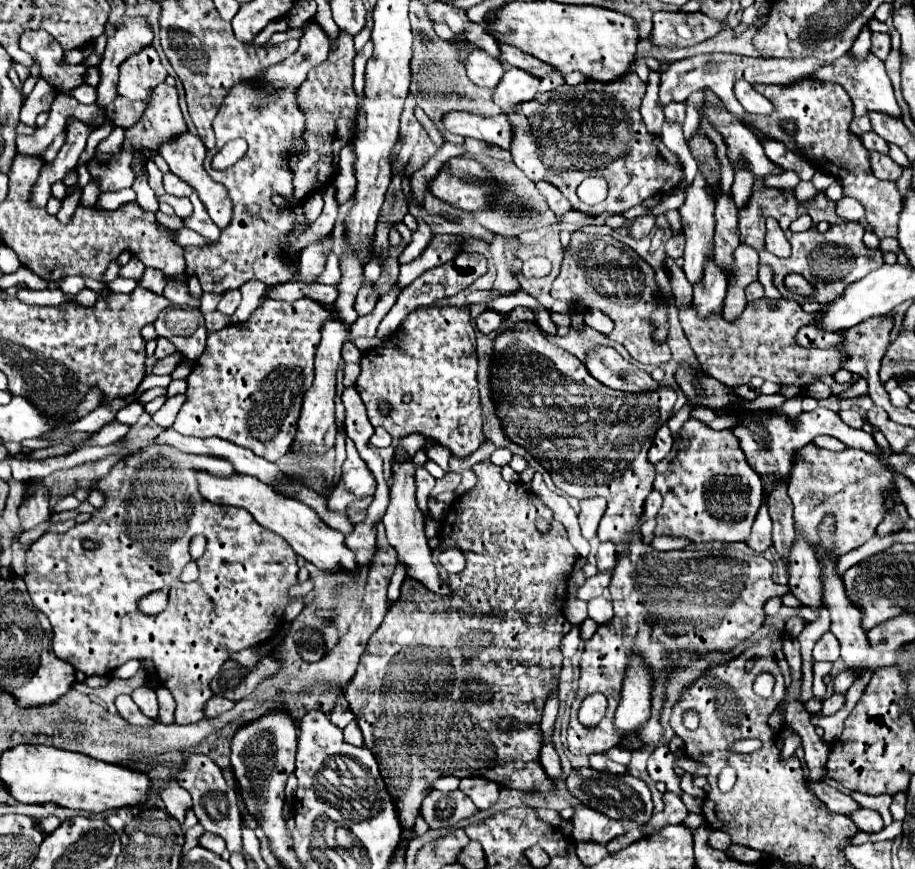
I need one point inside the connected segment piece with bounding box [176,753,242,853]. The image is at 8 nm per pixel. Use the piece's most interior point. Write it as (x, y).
(215, 803)

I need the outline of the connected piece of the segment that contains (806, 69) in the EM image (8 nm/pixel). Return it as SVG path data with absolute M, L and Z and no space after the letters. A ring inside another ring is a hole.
M710 53L710 55L694 55L682 61L674 61L662 71L660 81L660 105L668 105L672 101L686 101L690 93L710 87L724 103L729 111L734 113L742 125L746 113L742 105L737 102L734 95L734 83L744 79L748 83L794 83L794 81L806 81L819 67L825 65L825 61L813 56L798 59L764 59L764 57L742 57L734 53Z

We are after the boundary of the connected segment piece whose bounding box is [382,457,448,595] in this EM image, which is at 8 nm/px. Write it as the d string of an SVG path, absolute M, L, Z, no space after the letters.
M396 457L390 461L390 467L392 467L390 503L388 503L386 515L382 517L382 523L386 527L386 535L388 535L388 543L398 551L398 561L402 561L406 565L406 573L410 577L418 579L428 589L444 595L444 593L448 593L448 587L440 579L438 569L432 561L432 549L428 547L428 541L424 537L424 515L422 515L422 511L418 509L418 503L416 503L416 481L414 481L416 467L414 467L412 459L398 461Z

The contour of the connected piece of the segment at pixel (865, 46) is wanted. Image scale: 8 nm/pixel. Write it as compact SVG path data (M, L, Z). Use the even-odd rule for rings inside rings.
M864 27L860 31L860 35L858 35L858 39L856 39L856 43L852 45L852 51L850 51L854 57L858 57L858 59L866 57L866 53L870 51L870 35L872 35L872 31L868 27Z

